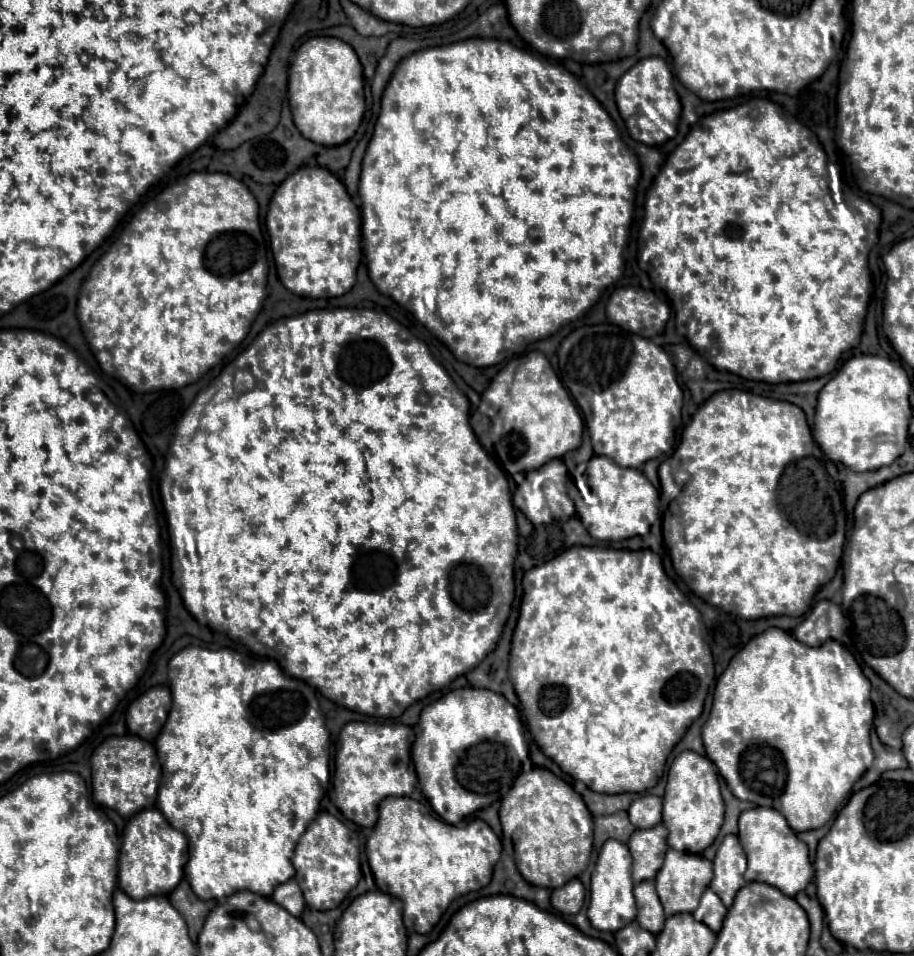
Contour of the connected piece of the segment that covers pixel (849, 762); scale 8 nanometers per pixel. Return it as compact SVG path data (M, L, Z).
M770 627L752 637L732 657L722 679L718 677L714 705L702 727L702 741L706 755L716 763L720 775L738 799L778 809L798 833L822 827L842 805L858 777L872 765L872 719L870 681L850 651L838 641L808 647L792 633Z

